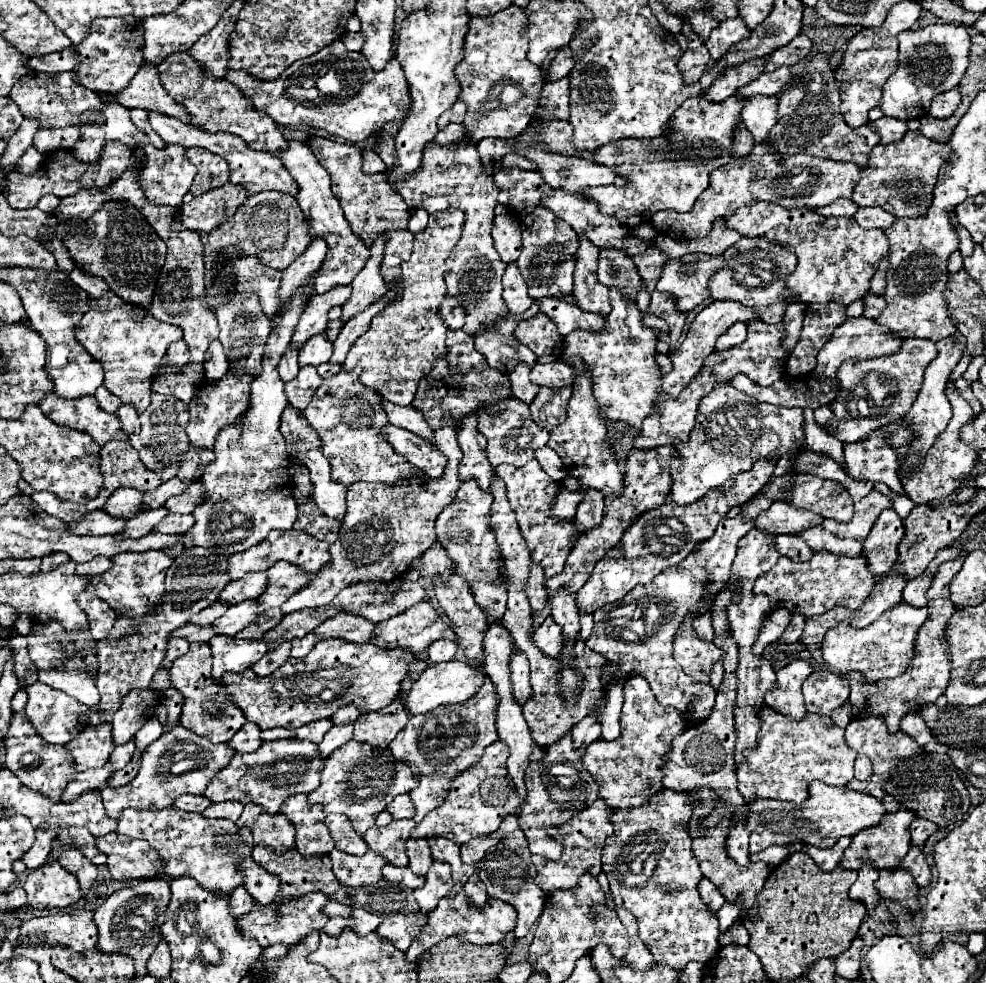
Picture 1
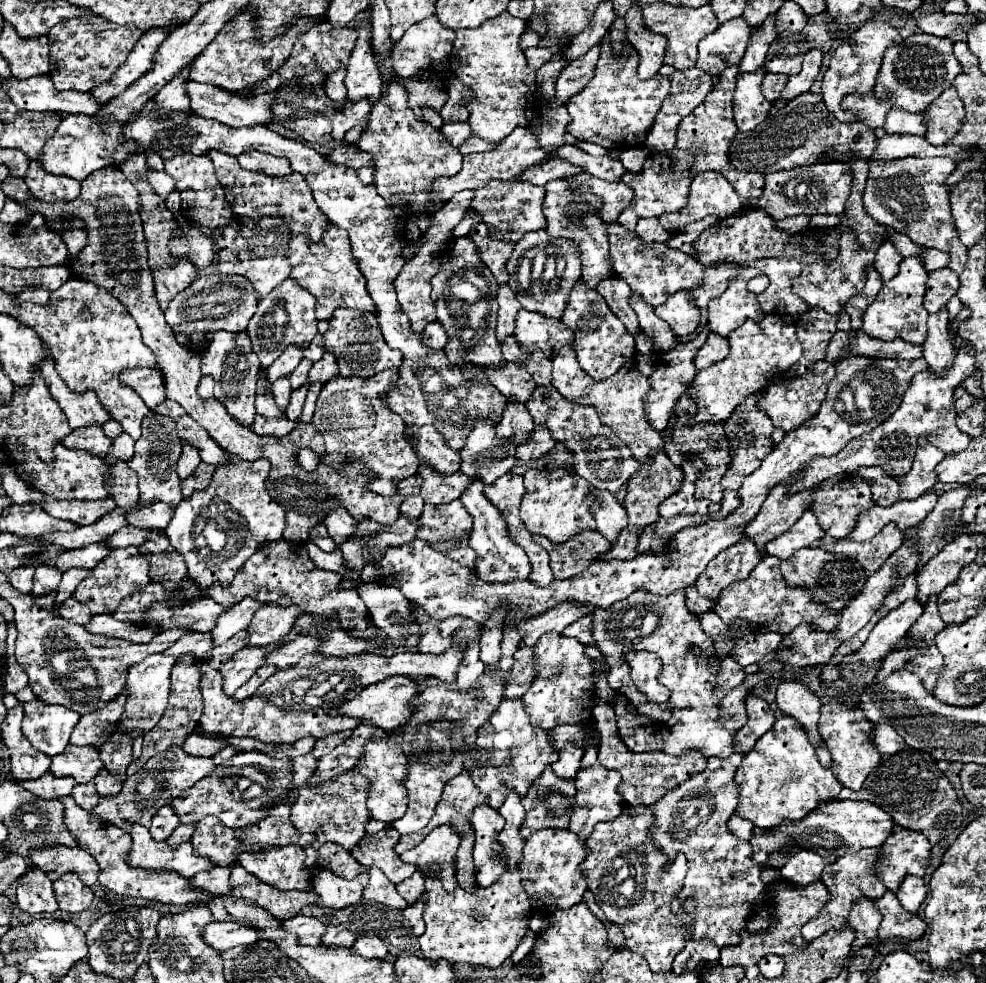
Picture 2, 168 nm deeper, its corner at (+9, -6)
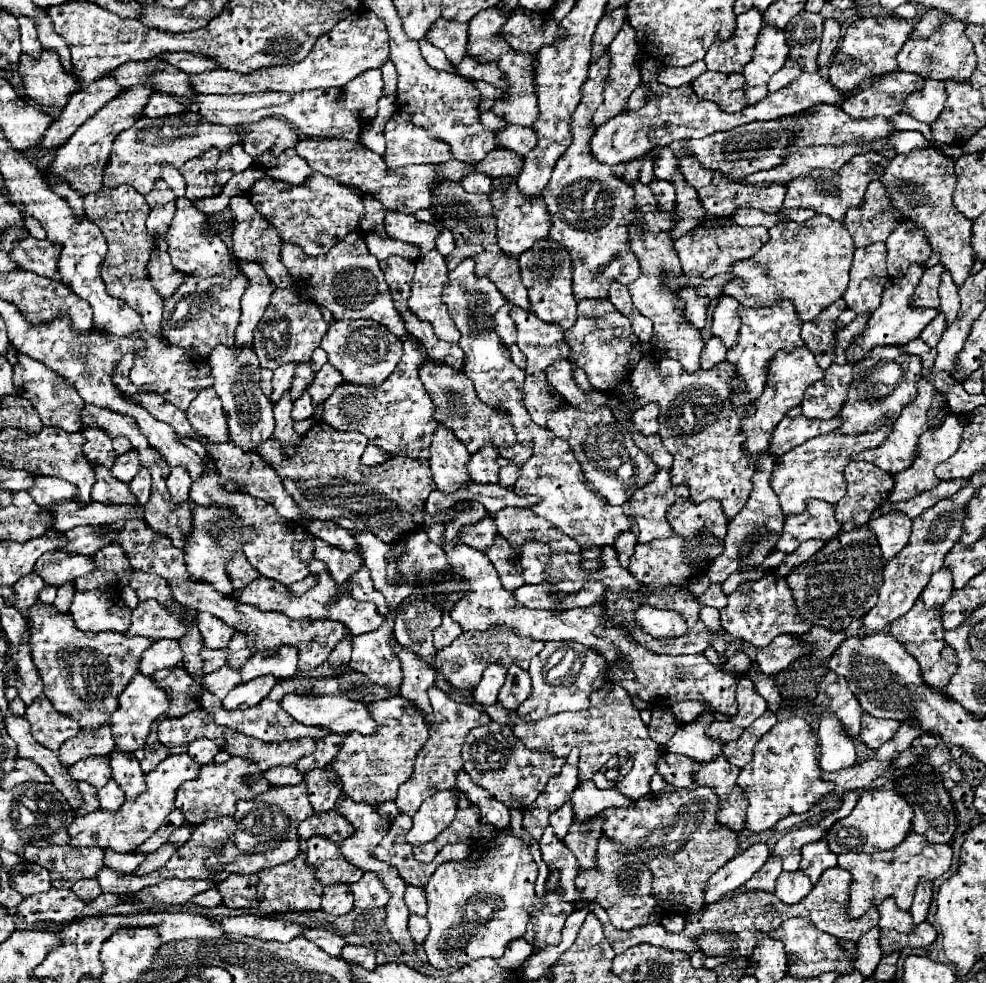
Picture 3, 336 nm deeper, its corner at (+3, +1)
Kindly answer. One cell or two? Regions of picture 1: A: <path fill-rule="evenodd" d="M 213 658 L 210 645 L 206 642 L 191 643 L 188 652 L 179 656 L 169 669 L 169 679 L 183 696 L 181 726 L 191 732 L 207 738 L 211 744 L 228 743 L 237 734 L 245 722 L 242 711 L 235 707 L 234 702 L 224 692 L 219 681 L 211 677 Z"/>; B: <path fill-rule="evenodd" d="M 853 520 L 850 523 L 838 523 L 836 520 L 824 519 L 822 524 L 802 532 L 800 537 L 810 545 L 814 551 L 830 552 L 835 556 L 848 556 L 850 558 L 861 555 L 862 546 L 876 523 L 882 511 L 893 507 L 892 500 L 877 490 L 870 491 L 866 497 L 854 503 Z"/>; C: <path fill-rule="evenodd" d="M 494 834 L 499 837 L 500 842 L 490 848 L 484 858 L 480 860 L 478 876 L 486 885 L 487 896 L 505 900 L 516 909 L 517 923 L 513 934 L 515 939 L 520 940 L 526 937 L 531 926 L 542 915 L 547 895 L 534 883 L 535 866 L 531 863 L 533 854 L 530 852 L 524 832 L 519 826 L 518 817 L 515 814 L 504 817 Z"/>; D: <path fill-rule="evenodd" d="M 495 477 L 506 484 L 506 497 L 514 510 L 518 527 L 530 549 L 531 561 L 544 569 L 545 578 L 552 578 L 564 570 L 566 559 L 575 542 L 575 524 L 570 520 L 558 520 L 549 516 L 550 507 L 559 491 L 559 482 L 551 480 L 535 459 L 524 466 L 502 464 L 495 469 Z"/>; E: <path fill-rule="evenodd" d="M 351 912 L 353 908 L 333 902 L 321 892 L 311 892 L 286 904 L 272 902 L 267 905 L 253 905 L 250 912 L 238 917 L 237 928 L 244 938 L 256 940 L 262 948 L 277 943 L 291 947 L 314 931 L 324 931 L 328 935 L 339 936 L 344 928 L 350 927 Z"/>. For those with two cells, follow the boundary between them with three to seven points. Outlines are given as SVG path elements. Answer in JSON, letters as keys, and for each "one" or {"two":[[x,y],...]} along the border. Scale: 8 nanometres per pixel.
{"A":"one","B":"one","C":"one","D":"one","E":{"two":[[329,900],[321,908],[327,919],[322,928],[323,930]]}}

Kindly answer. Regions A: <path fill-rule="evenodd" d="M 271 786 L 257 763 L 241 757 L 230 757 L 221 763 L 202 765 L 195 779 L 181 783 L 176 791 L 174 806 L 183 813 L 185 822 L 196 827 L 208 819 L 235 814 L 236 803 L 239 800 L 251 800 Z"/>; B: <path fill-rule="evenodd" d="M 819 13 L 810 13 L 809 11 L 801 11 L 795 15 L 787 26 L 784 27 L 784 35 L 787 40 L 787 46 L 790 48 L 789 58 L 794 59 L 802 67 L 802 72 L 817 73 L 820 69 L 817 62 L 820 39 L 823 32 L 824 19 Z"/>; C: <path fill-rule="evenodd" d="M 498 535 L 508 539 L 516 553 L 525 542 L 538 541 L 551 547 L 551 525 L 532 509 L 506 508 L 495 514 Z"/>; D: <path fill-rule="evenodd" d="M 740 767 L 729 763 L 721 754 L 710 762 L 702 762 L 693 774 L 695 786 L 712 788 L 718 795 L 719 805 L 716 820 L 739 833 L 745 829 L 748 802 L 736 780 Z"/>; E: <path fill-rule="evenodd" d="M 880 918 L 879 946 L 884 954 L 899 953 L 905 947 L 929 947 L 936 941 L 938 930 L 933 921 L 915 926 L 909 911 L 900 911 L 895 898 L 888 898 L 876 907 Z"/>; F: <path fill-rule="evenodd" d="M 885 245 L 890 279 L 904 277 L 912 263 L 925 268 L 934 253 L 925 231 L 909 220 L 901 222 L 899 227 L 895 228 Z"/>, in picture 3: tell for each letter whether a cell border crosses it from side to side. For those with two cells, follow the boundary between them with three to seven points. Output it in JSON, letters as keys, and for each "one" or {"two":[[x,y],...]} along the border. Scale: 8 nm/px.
{"A":"one","B":"one","C":"one","D":"one","E":"one","F":"one"}

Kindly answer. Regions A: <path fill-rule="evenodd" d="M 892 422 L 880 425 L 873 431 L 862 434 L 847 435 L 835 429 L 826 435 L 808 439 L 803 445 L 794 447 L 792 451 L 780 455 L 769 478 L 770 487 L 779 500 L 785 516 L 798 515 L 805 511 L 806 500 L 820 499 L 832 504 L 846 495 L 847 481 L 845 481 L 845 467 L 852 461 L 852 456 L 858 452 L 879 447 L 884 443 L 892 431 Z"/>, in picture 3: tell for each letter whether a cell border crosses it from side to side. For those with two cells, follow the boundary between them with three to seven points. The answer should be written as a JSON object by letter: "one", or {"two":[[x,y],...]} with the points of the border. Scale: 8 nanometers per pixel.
{"A":"one"}

